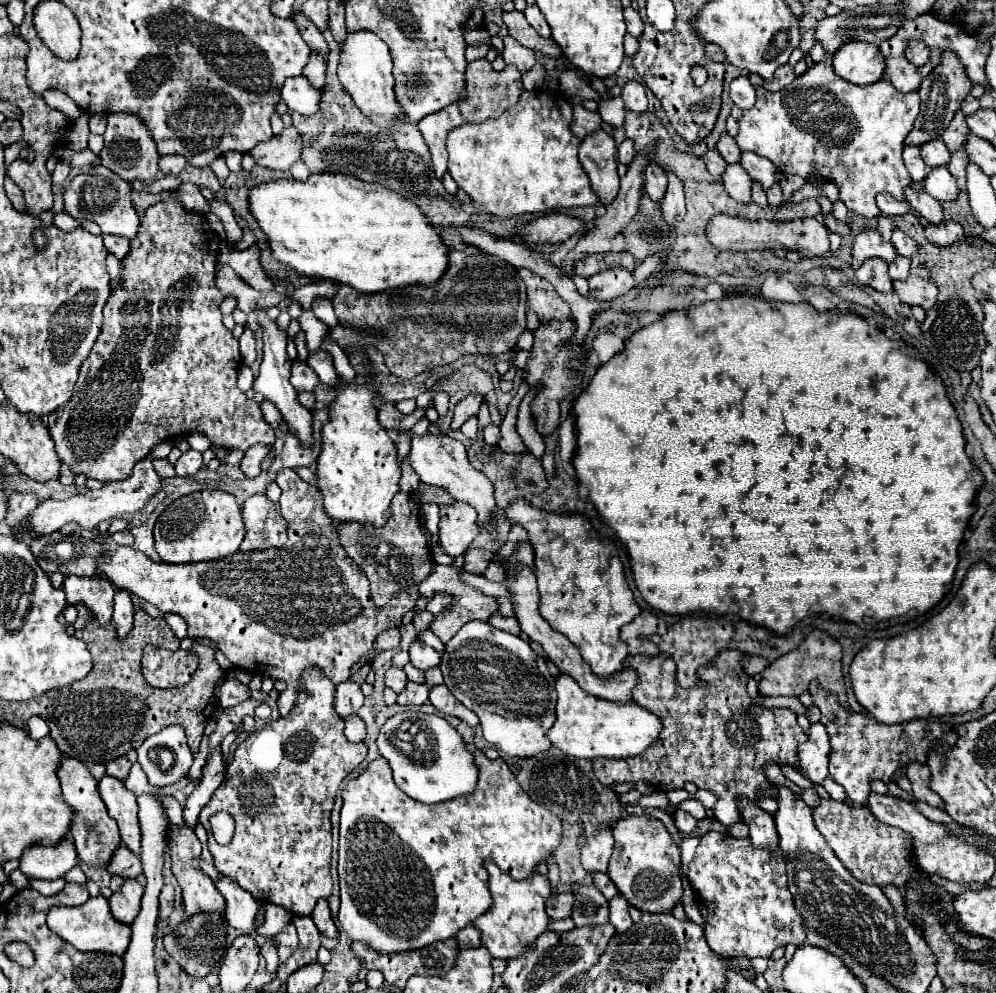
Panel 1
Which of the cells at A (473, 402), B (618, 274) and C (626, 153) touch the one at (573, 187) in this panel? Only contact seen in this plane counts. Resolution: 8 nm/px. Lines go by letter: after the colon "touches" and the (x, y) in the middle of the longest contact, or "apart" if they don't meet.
A: apart
B: apart
C: apart

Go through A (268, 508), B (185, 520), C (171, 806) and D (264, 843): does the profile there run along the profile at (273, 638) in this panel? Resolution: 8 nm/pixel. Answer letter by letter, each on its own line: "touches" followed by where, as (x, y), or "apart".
A: touches (272, 547)
B: touches (199, 561)
C: apart
D: touches (300, 686)

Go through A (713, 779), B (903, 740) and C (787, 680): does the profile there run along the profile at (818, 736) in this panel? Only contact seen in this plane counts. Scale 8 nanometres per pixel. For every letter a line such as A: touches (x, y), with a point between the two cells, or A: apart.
A: touches (796, 752)
B: touches (828, 744)
C: apart

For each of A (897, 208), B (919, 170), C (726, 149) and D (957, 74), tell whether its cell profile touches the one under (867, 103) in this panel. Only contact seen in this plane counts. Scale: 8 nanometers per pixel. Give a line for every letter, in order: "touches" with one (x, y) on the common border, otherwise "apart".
A: touches (887, 192)
B: touches (904, 165)
C: touches (737, 143)
D: touches (915, 117)

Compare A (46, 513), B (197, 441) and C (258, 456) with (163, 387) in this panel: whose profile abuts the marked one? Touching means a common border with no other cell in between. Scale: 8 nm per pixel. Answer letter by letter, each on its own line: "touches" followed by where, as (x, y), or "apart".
A: touches (131, 471)
B: touches (203, 434)
C: touches (258, 443)

